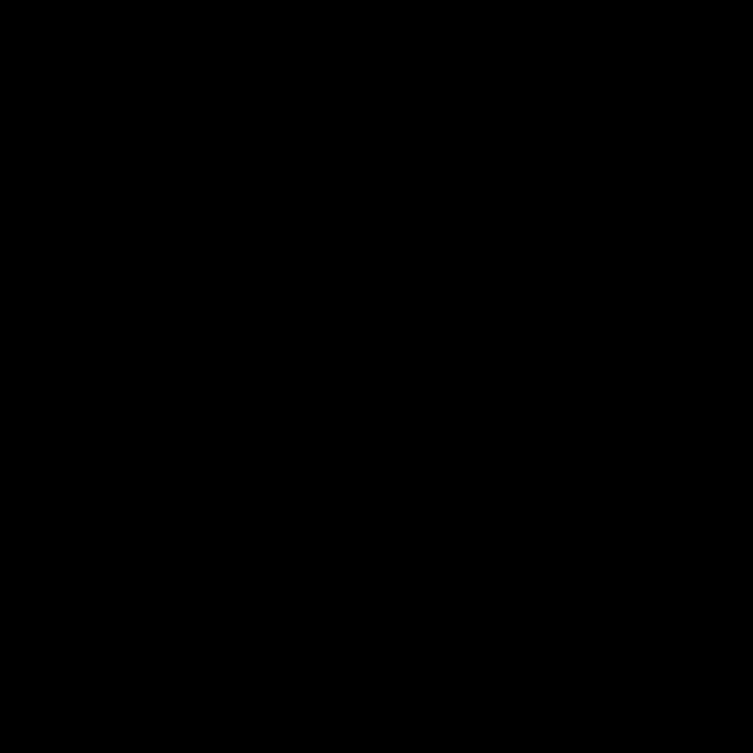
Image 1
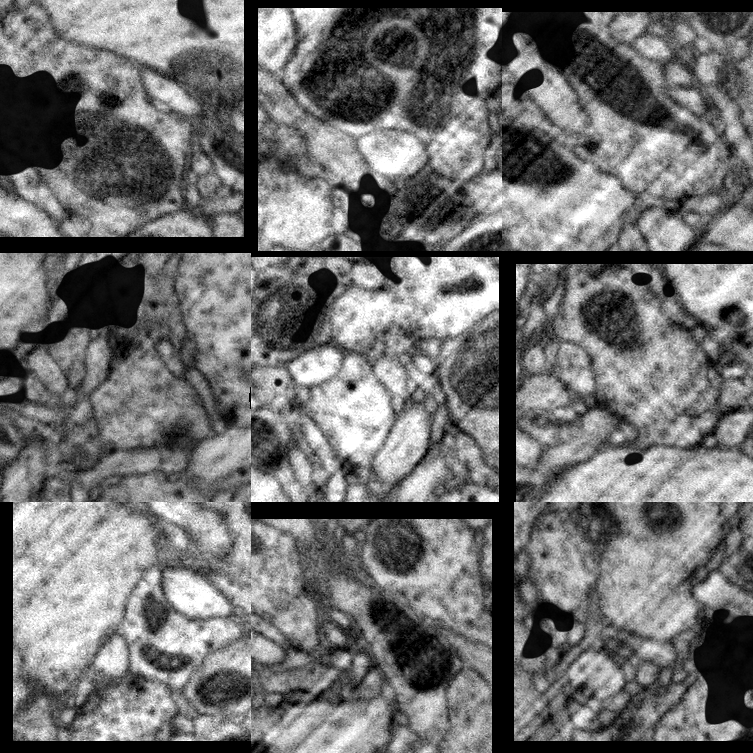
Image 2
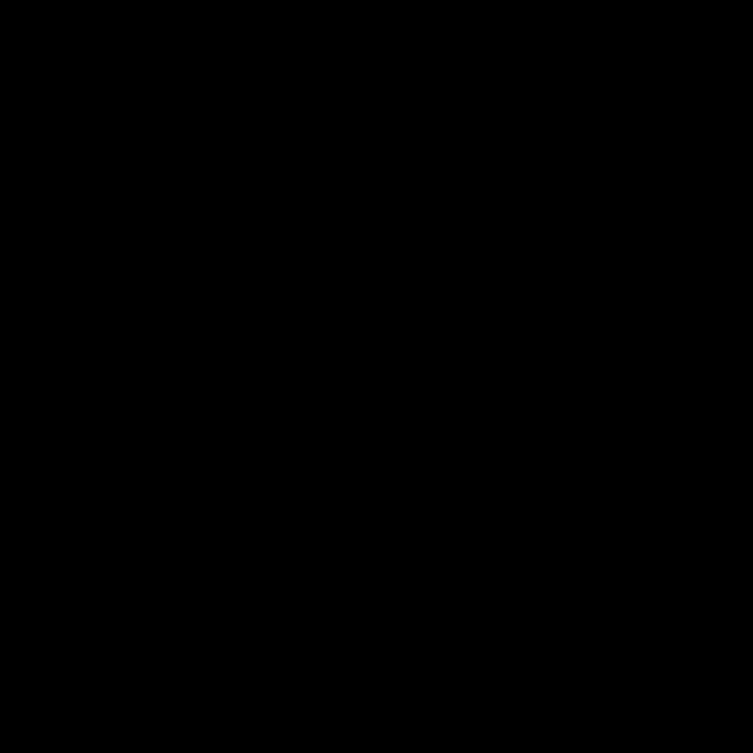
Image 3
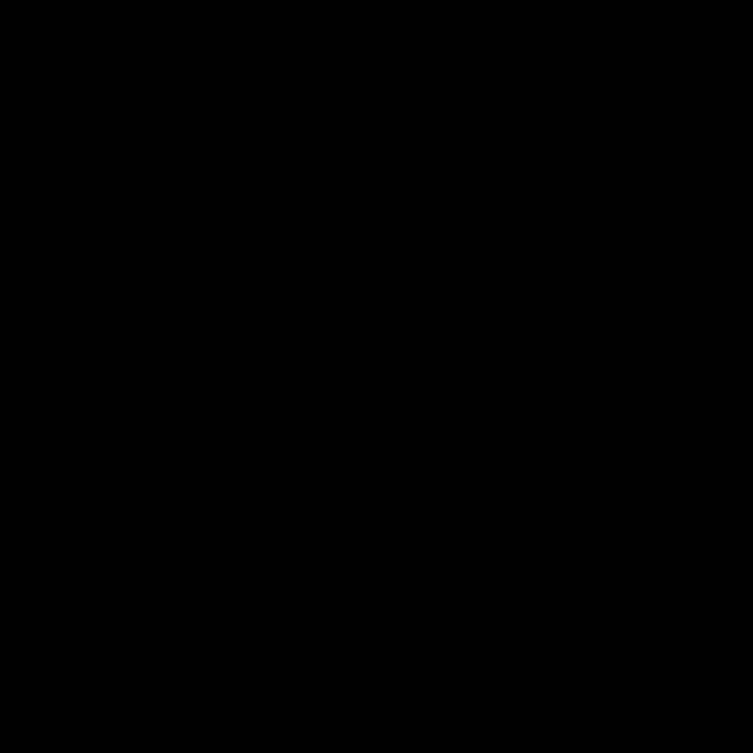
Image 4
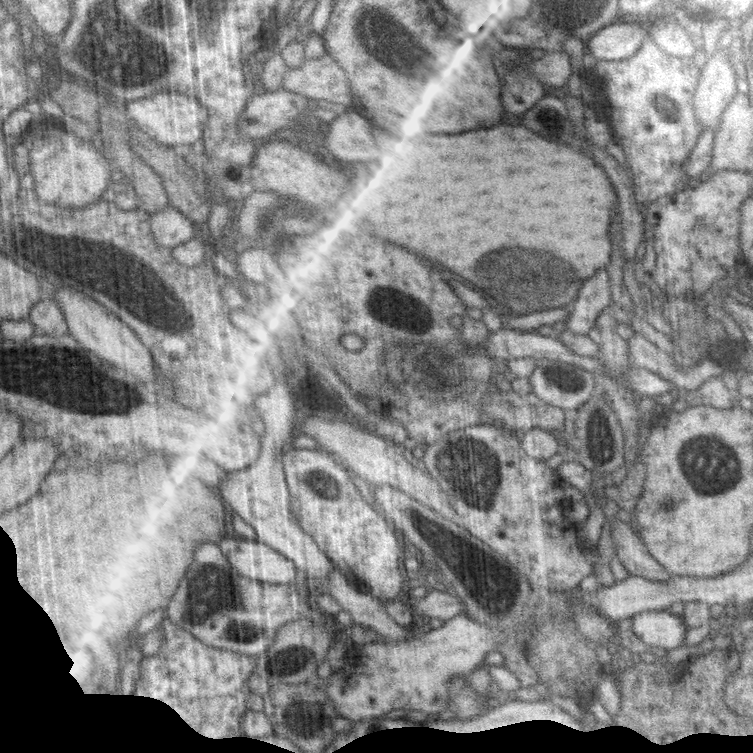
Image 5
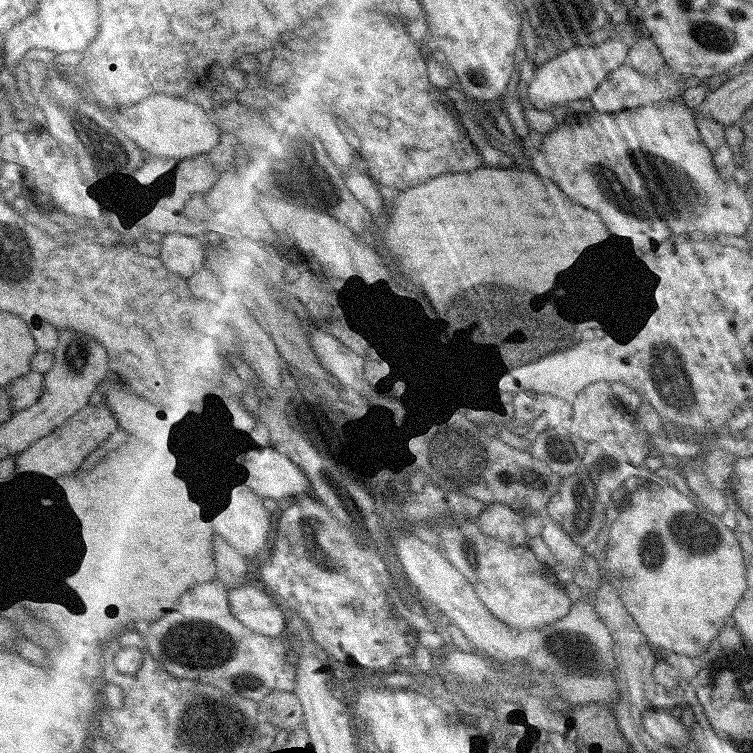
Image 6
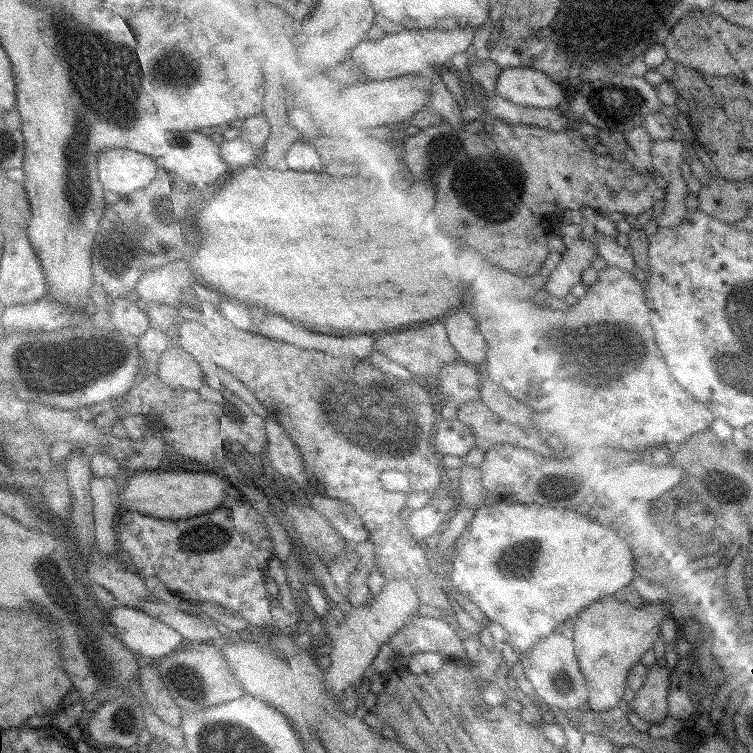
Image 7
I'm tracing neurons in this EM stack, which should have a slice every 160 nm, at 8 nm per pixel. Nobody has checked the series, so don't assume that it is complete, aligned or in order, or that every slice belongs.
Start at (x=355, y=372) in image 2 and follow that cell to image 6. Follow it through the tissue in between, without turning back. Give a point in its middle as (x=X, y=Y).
(x=647, y=175)

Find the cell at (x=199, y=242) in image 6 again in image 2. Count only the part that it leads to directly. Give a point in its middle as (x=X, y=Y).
(x=626, y=28)

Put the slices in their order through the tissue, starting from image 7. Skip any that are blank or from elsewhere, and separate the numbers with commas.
7, 2, 5, 6

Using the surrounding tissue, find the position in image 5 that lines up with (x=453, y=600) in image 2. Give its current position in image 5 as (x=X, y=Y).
(x=522, y=527)

